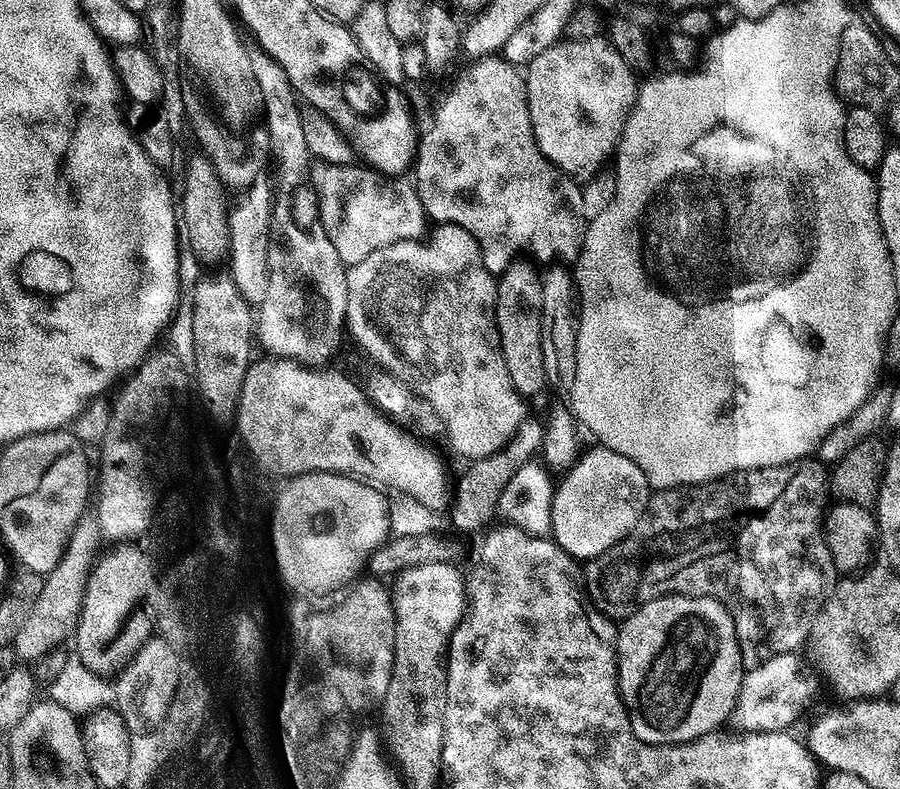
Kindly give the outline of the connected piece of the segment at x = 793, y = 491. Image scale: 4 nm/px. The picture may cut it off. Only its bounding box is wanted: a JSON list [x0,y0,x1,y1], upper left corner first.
[586,458,838,669]

